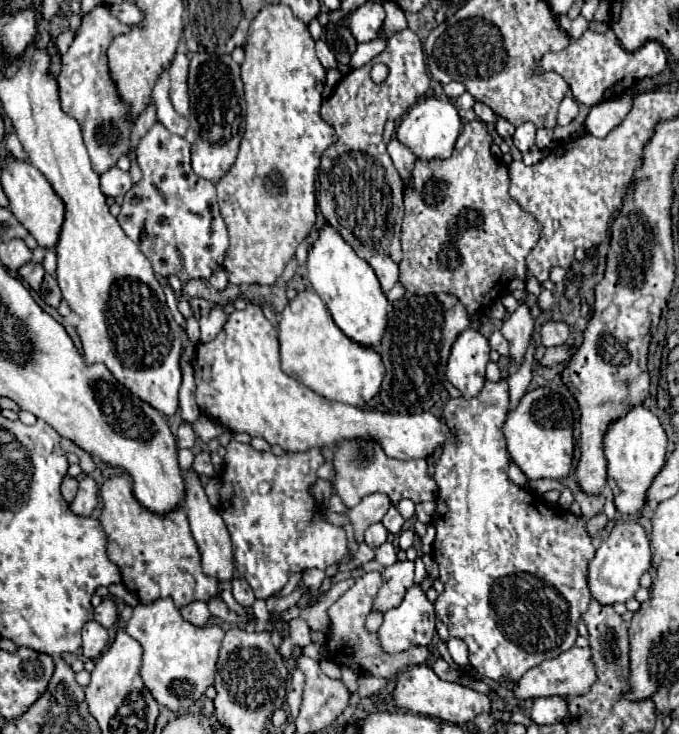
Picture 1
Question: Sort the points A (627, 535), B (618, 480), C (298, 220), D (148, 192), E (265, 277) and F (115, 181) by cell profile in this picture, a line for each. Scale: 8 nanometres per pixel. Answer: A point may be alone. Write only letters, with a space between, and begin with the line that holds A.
A
B
C E
D
F

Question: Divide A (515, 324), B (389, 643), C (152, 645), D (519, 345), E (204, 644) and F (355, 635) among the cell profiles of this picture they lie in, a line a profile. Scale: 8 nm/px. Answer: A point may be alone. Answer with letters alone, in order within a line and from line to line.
A D
B
C E
F

